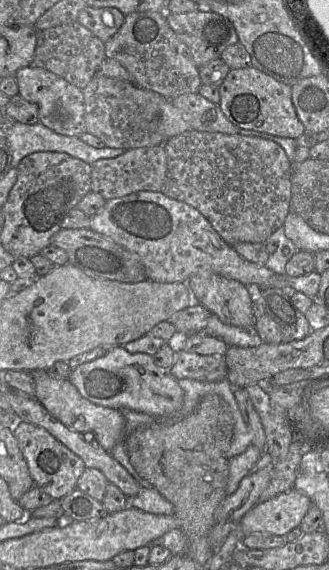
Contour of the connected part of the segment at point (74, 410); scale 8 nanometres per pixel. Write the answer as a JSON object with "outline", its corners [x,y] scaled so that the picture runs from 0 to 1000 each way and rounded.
{"outline":[[[140,649],[91,654],[106,670],[106,698],[134,716],[204,751],[286,770],[304,784],[334,795],[380,753],[371,723],[274,705],[240,689],[210,665],[161,663]]]}

